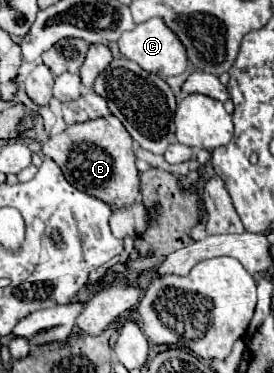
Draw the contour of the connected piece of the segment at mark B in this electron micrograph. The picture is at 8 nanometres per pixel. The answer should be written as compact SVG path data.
M114 115L70 125L66 131L52 135L42 145L42 153L58 163L70 185L114 207L128 207L140 195L140 173L134 163L132 137Z

